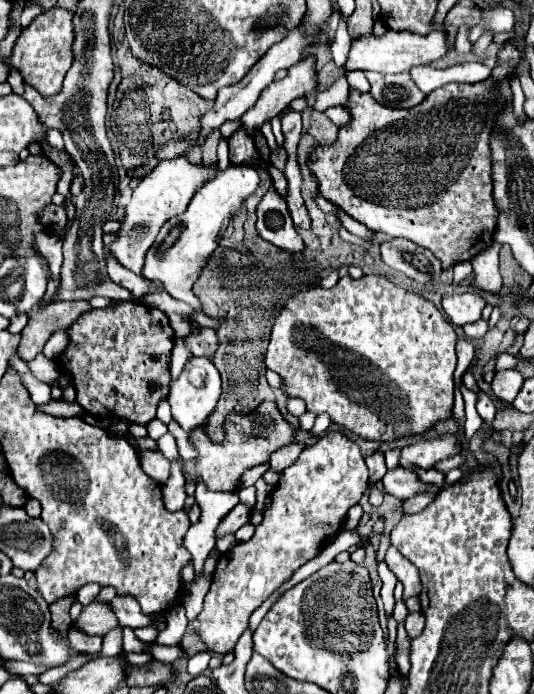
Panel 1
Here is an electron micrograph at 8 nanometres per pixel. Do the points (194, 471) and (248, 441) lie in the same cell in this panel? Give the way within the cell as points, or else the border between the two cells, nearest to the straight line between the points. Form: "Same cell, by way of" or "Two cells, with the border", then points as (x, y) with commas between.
Same cell, by way of (249, 443)

